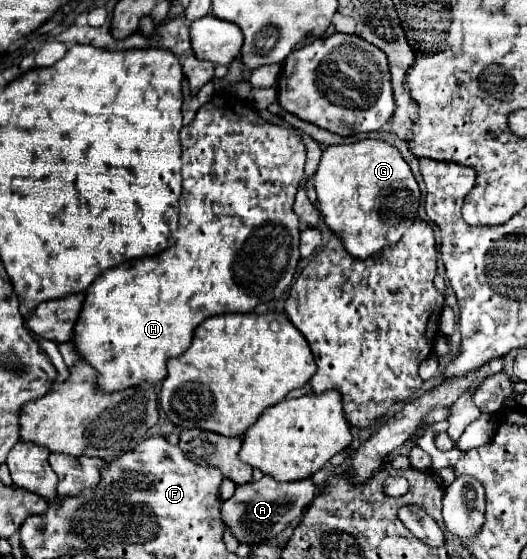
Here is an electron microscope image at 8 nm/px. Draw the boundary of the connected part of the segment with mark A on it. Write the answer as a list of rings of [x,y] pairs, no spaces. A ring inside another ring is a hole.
[[[264,475],[260,481],[246,483],[242,487],[236,487],[236,493],[232,499],[224,501],[220,511],[226,525],[230,525],[234,537],[240,543],[260,543],[262,539],[270,535],[280,535],[288,527],[292,527],[296,521],[302,519],[304,509],[310,505],[310,501],[316,495],[316,485],[312,479],[302,479],[294,483],[278,483]]]

